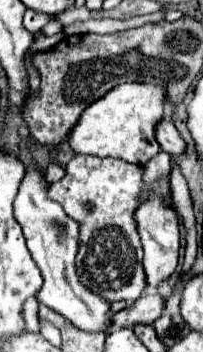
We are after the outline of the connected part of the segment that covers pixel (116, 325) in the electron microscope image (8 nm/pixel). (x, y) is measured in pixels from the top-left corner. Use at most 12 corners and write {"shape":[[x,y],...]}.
{"shape":[[158,293],[112,315],[112,329],[152,325],[164,311]]}

